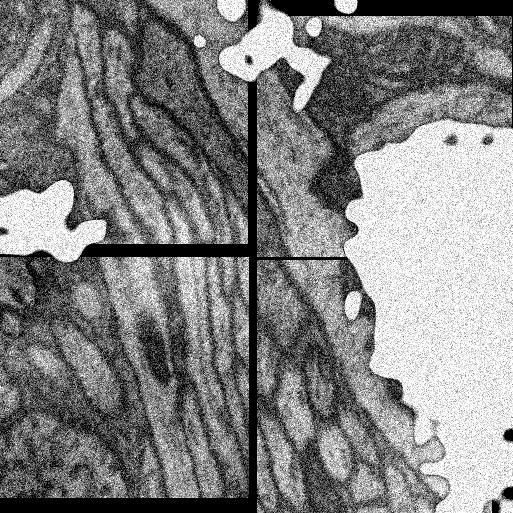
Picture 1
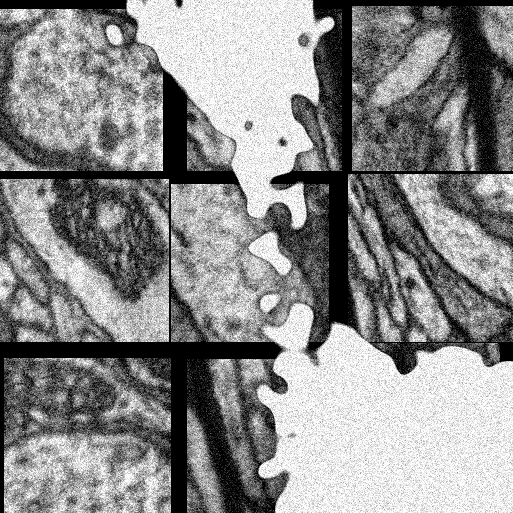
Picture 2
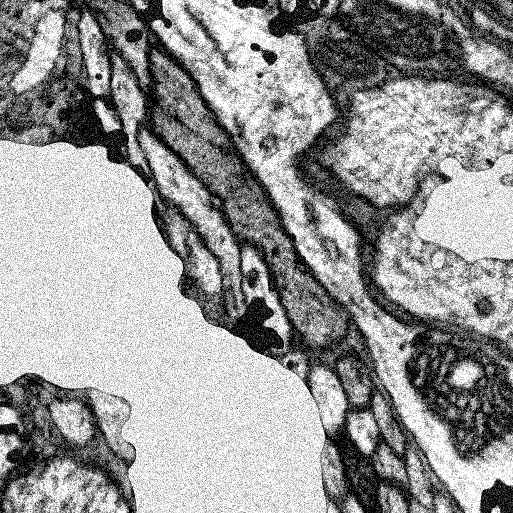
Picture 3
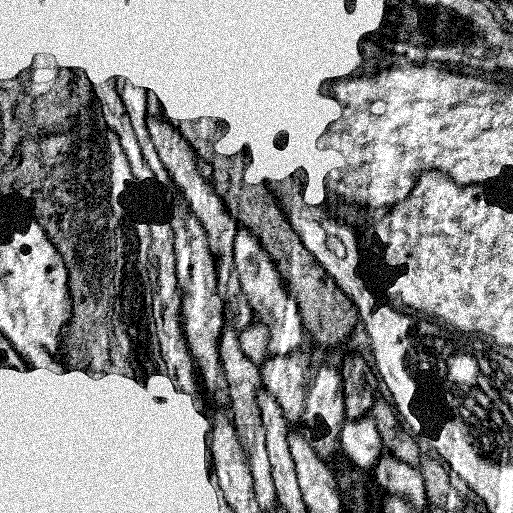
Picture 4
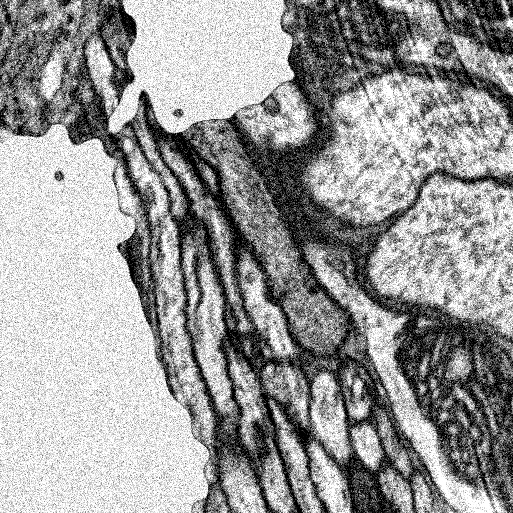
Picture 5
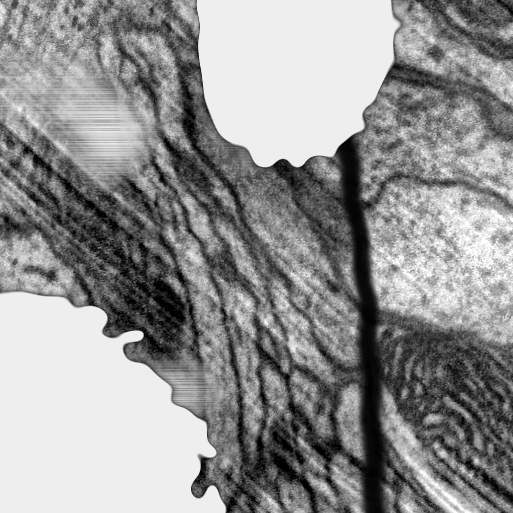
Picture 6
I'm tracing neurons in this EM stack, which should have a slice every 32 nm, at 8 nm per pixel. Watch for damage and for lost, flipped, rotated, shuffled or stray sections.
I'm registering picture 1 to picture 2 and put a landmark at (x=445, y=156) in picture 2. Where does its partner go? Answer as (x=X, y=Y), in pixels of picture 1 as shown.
(x=75, y=129)

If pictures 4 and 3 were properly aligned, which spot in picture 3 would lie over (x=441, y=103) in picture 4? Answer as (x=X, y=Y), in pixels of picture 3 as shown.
(x=425, y=110)

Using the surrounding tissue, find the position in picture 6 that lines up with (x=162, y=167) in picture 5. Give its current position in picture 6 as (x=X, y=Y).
(x=175, y=183)

